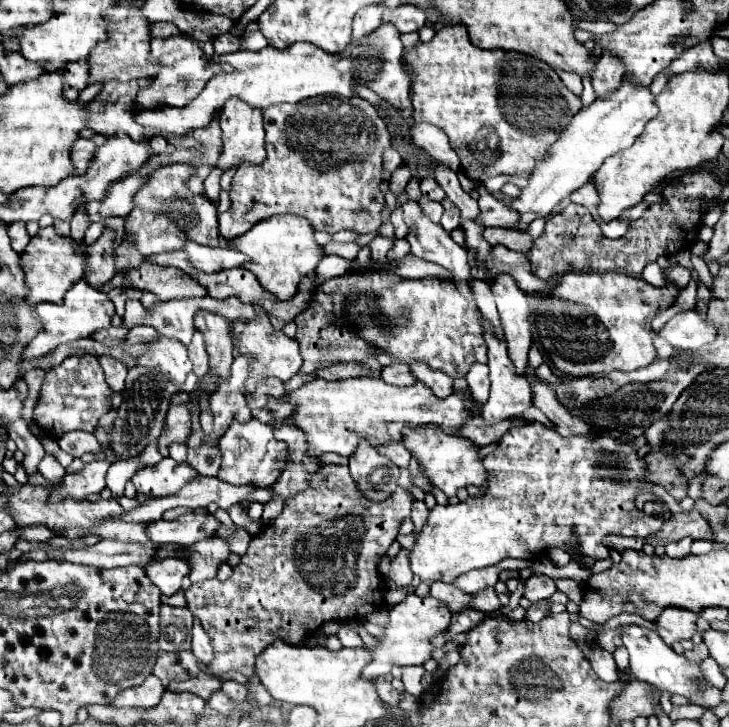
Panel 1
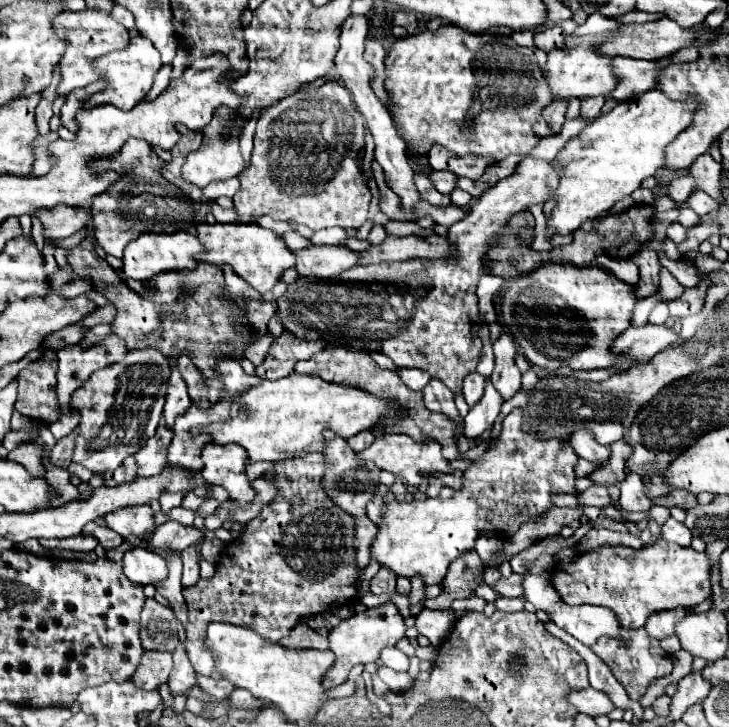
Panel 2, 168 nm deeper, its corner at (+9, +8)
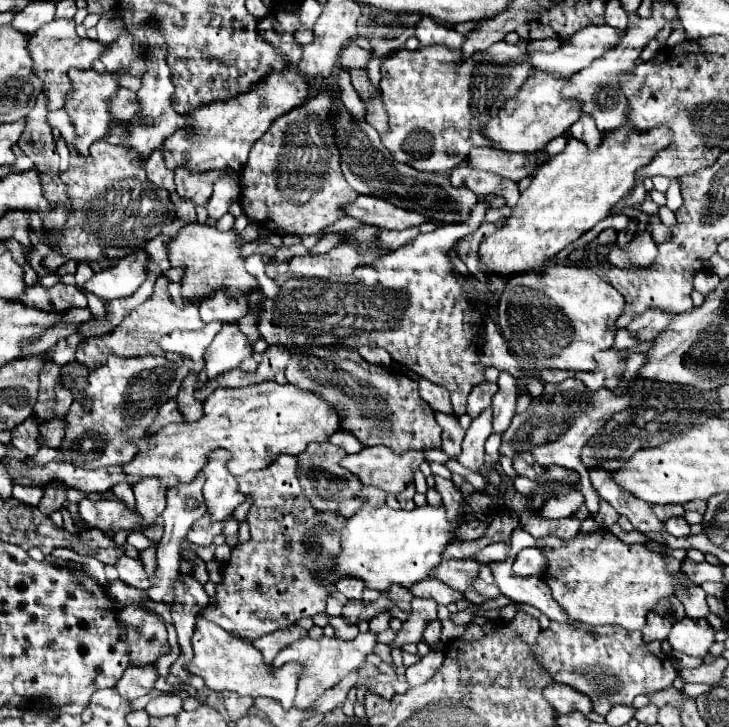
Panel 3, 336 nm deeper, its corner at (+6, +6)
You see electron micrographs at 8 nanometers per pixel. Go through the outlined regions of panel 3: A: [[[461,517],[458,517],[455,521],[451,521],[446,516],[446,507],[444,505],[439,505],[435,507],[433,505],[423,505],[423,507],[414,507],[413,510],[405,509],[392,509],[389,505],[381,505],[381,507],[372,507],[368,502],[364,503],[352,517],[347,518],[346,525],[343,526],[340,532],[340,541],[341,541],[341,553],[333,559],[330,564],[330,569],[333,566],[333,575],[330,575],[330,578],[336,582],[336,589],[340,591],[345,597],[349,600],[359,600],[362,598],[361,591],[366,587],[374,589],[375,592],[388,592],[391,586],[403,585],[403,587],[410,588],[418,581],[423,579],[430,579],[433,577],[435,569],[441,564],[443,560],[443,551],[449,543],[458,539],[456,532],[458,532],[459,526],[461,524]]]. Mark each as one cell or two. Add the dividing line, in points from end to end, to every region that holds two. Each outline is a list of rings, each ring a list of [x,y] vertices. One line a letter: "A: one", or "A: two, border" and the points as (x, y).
A: two, border (336, 582), (342, 576), (350, 575), (361, 579), (366, 586)

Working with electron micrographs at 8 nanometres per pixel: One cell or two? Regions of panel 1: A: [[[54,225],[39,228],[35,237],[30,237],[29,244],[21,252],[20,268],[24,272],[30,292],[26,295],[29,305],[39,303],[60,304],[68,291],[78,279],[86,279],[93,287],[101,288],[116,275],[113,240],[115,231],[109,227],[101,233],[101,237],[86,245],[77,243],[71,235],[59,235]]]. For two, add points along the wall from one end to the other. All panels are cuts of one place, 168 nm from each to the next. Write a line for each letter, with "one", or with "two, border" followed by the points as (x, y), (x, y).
A: two, border (88, 245), (87, 261), (84, 277)

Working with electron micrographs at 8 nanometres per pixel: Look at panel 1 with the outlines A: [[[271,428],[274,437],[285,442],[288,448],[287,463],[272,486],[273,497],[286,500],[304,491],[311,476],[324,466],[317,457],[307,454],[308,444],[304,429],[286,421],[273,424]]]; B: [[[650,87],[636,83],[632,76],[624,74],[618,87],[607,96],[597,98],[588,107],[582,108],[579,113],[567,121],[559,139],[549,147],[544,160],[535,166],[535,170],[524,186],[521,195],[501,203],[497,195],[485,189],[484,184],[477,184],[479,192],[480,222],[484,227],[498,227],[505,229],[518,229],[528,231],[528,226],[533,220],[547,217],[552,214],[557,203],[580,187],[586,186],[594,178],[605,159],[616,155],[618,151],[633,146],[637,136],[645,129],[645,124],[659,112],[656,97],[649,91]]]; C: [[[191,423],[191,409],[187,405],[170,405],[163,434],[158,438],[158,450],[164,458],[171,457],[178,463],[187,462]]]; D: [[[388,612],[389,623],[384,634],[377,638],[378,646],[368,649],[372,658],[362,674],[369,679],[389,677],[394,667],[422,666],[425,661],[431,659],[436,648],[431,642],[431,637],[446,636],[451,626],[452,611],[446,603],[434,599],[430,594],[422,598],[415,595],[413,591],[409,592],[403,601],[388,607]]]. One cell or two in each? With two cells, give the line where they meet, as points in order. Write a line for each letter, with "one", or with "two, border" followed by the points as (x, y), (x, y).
A: one
B: two, border (509, 201), (508, 203), (519, 214), (517, 228)
C: two, border (186, 441), (174, 441), (167, 448), (169, 456)
D: one

